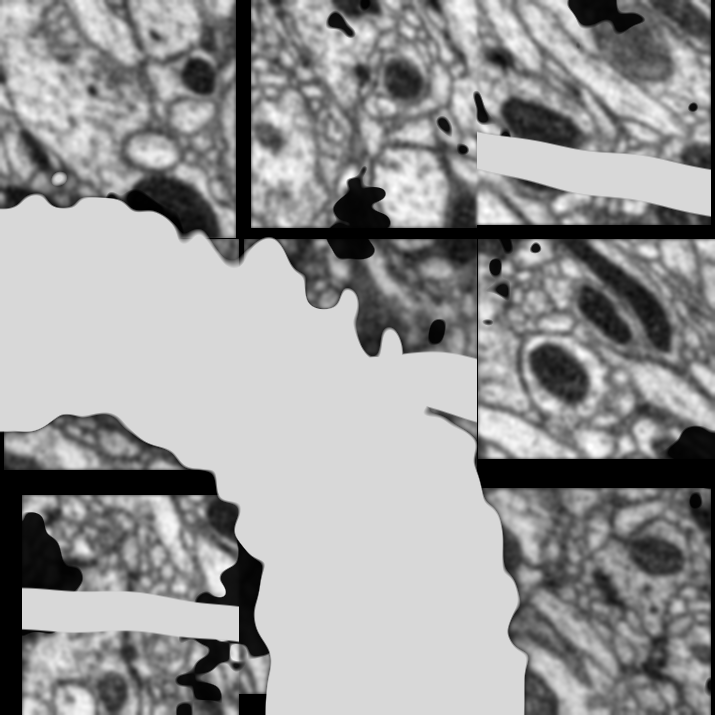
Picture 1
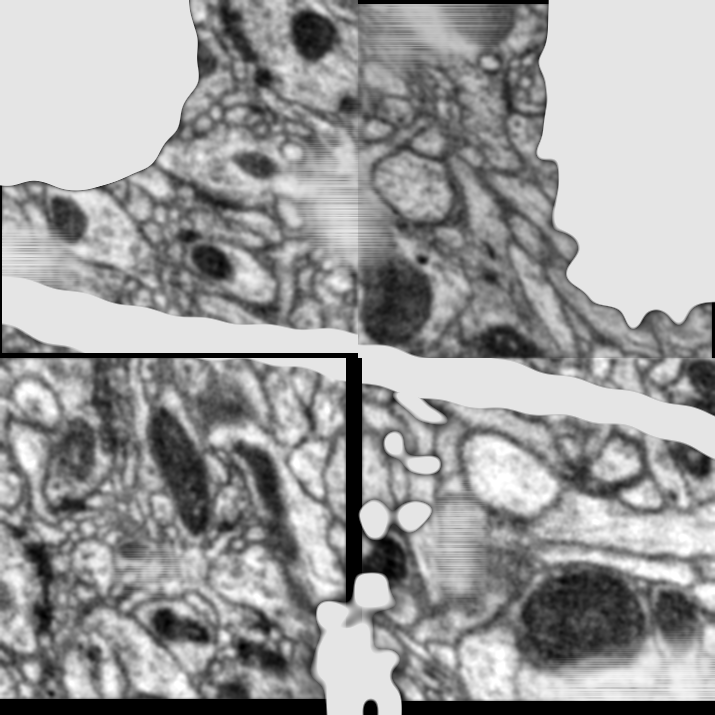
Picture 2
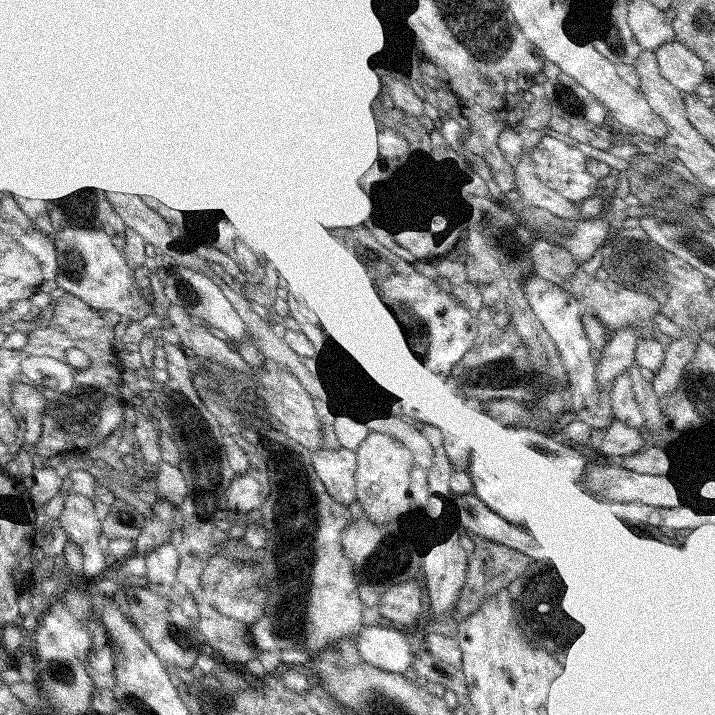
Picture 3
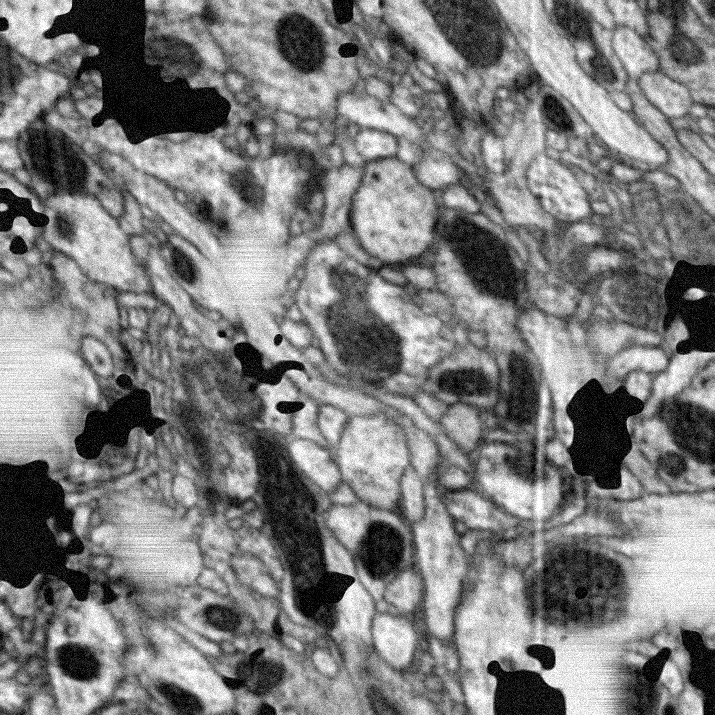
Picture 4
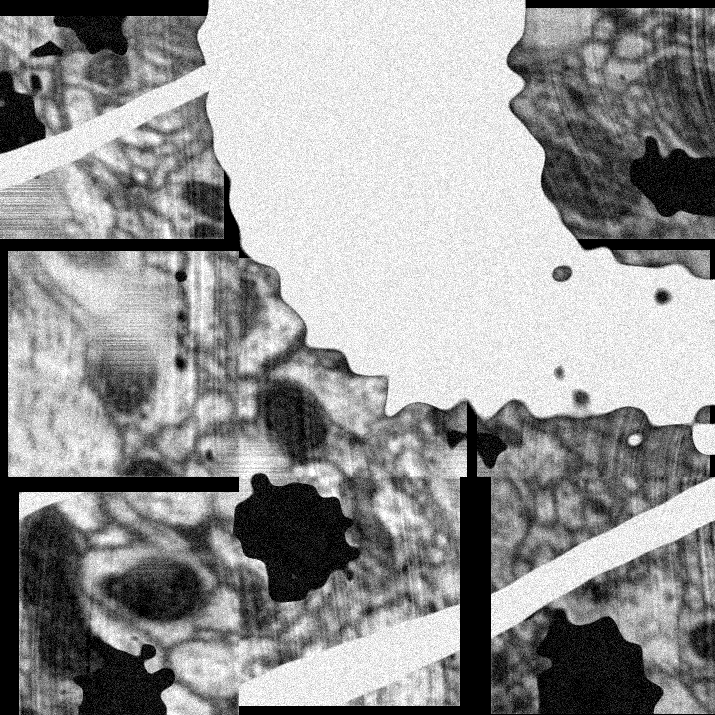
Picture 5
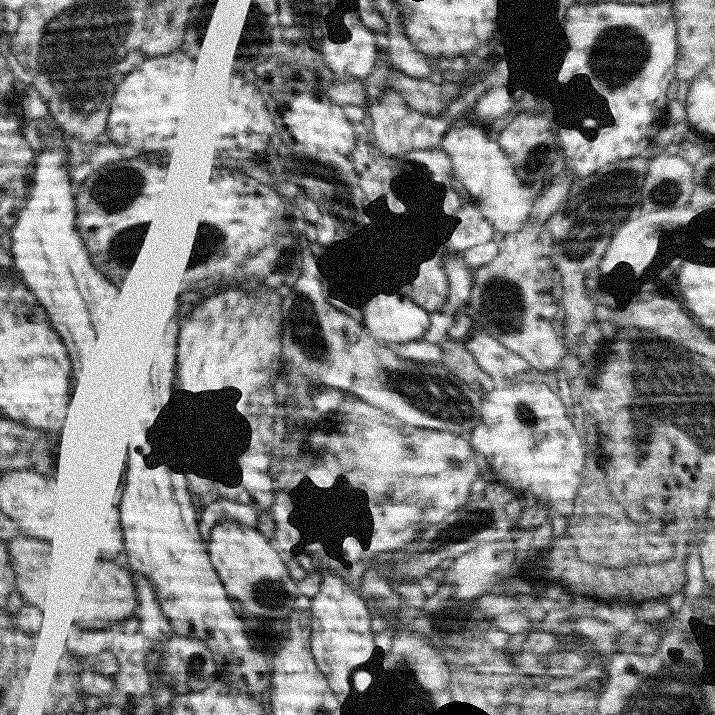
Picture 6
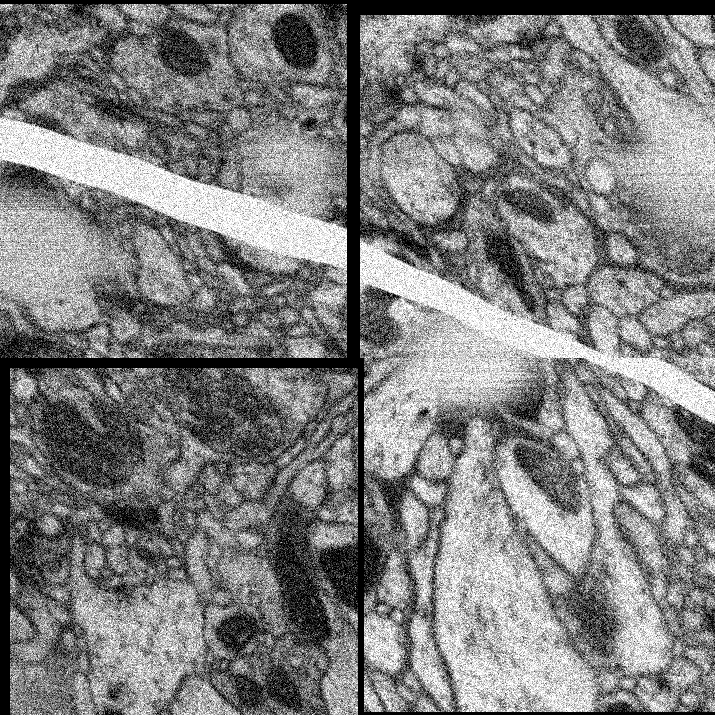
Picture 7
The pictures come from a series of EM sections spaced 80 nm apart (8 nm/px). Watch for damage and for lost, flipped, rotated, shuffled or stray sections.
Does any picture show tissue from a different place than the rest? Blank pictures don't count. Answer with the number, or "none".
6

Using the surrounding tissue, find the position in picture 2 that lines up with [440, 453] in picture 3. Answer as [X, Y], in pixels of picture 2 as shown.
[428, 449]

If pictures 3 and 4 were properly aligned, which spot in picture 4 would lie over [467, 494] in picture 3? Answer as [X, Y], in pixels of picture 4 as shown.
[469, 489]

